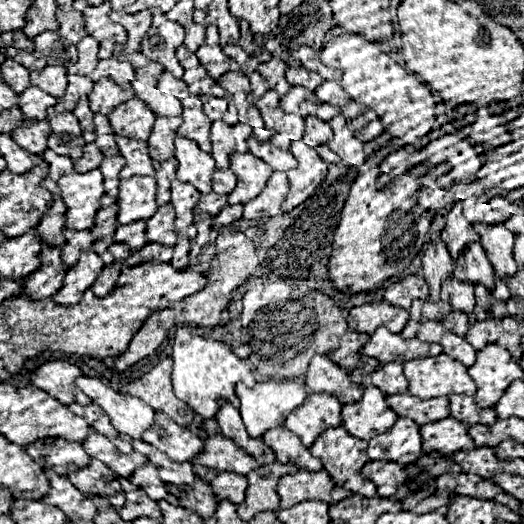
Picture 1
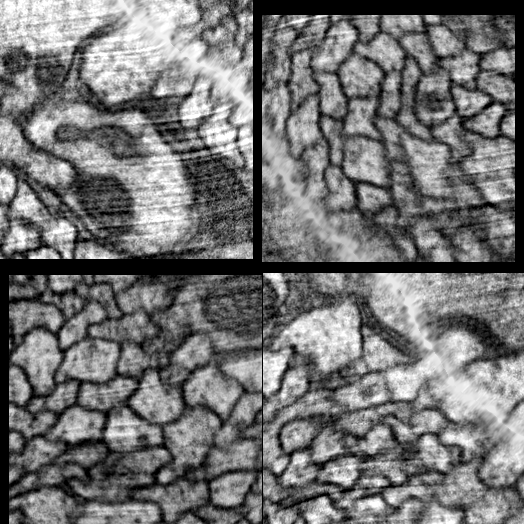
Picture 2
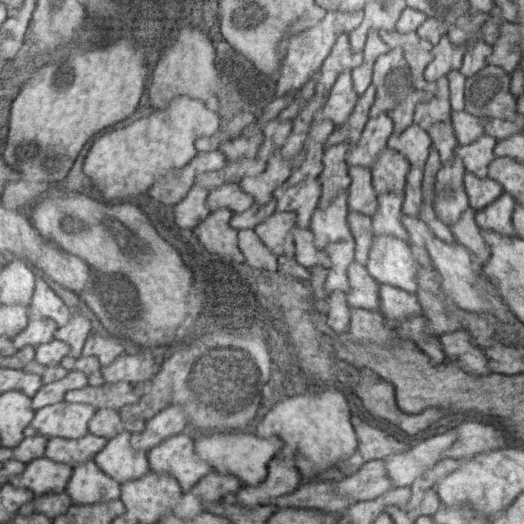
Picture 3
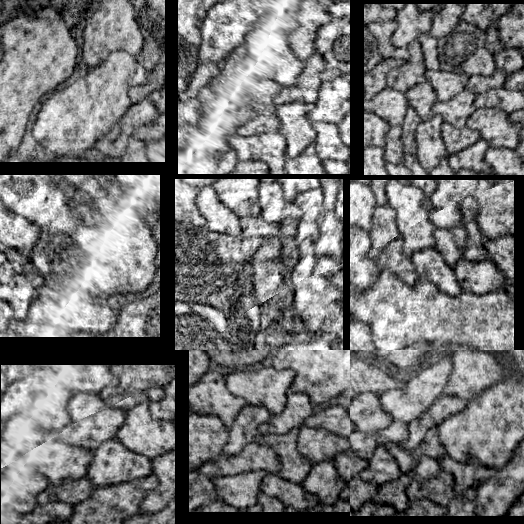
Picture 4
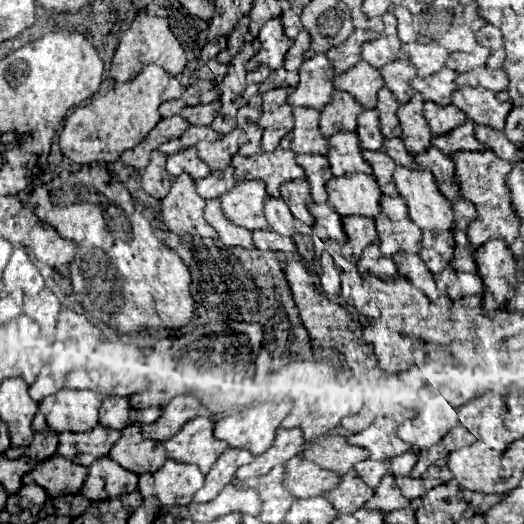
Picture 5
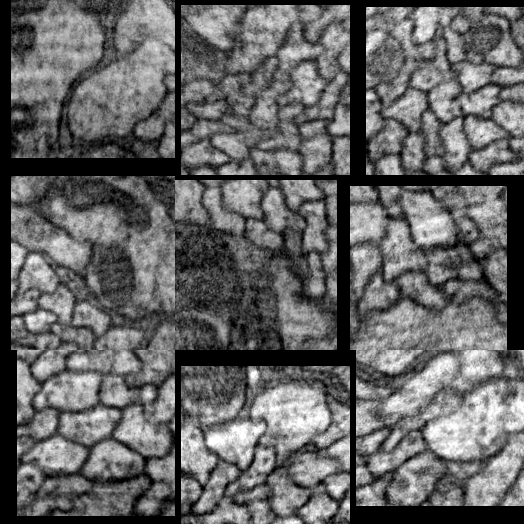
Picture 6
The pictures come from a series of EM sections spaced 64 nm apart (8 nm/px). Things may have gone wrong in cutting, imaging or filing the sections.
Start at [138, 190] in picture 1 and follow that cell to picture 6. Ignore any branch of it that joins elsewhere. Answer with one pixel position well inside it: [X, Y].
[357, 226]

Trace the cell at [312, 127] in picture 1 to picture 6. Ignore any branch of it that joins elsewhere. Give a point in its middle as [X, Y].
[202, 155]

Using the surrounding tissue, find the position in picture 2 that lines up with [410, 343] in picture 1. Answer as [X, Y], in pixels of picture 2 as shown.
[115, 323]

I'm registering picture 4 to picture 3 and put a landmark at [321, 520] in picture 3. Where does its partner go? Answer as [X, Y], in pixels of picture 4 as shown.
[335, 441]

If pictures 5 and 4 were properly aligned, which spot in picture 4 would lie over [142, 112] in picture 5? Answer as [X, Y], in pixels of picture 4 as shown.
[113, 100]

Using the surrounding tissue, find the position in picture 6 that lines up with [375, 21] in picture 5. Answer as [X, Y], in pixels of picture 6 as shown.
[424, 47]

